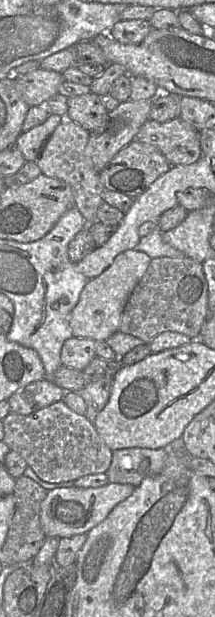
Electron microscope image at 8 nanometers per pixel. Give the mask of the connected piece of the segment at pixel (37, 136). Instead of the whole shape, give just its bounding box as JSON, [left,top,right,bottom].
[16,113,62,162]

